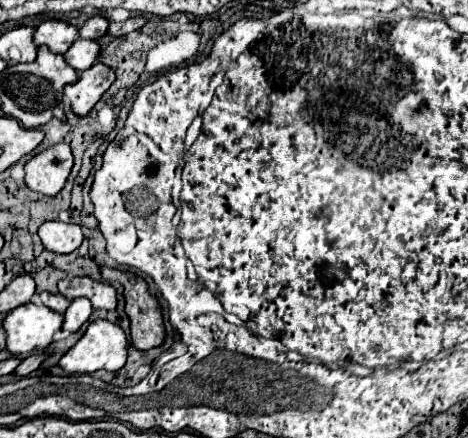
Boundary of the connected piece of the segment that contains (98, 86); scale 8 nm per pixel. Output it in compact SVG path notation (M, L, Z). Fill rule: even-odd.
M94 63L90 69L82 71L76 83L64 87L64 95L70 99L72 111L80 117L88 115L114 79L114 71L104 63Z

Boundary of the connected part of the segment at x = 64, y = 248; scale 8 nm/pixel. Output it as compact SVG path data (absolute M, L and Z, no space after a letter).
M46 221L40 225L38 235L40 235L44 247L52 253L72 253L84 241L84 233L78 223Z

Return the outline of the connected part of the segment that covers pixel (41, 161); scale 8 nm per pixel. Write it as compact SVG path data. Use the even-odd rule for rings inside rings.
M66 143L52 145L46 151L40 151L34 155L26 165L26 185L42 195L54 197L64 187L70 171L72 171L74 159L72 151Z

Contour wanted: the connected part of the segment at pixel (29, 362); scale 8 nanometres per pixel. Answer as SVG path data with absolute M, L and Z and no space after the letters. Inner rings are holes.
M30 355L30 357L26 357L26 359L16 367L14 375L18 375L18 377L26 377L26 375L30 375L32 371L38 369L38 365L40 365L42 361L44 361L44 355Z

